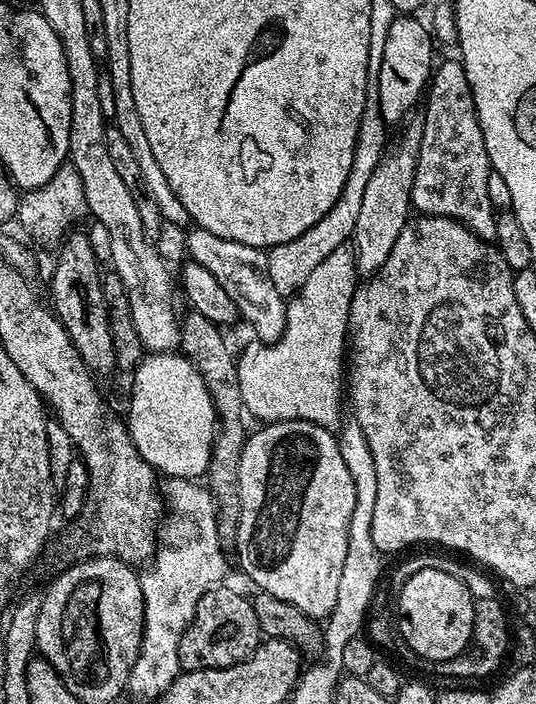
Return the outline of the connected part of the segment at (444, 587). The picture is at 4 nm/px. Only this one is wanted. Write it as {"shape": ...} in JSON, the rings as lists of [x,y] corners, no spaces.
{"shape":[[[420,568],[398,592],[400,636],[424,660],[439,662],[460,655],[469,647],[476,621],[477,601],[456,576],[440,568]]]}

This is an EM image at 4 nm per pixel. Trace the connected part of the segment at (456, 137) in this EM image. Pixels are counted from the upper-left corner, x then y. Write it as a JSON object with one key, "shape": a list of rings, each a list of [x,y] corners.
{"shape":[[[452,58],[435,67],[423,108],[424,132],[418,150],[411,207],[421,216],[457,220],[480,239],[495,241],[497,213],[486,190],[490,171],[486,142],[482,138],[470,82],[466,82],[465,68],[459,59]]]}

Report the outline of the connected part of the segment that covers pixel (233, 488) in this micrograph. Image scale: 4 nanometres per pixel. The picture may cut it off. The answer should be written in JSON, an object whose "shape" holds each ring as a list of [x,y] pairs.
{"shape":[[[191,310],[183,313],[180,322],[180,347],[183,355],[191,360],[193,366],[202,374],[206,388],[210,390],[210,398],[216,407],[218,427],[210,458],[210,466],[206,473],[206,487],[216,500],[216,525],[220,536],[228,542],[235,541],[236,531],[242,514],[240,501],[240,463],[244,441],[248,439],[249,429],[244,429],[244,408],[241,387],[239,386],[239,370],[237,357],[228,349],[224,341],[221,325],[210,322],[210,318],[202,318],[202,314]]]}

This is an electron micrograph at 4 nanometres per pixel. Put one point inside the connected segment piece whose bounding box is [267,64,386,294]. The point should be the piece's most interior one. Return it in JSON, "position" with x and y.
{"position":[290,263]}

